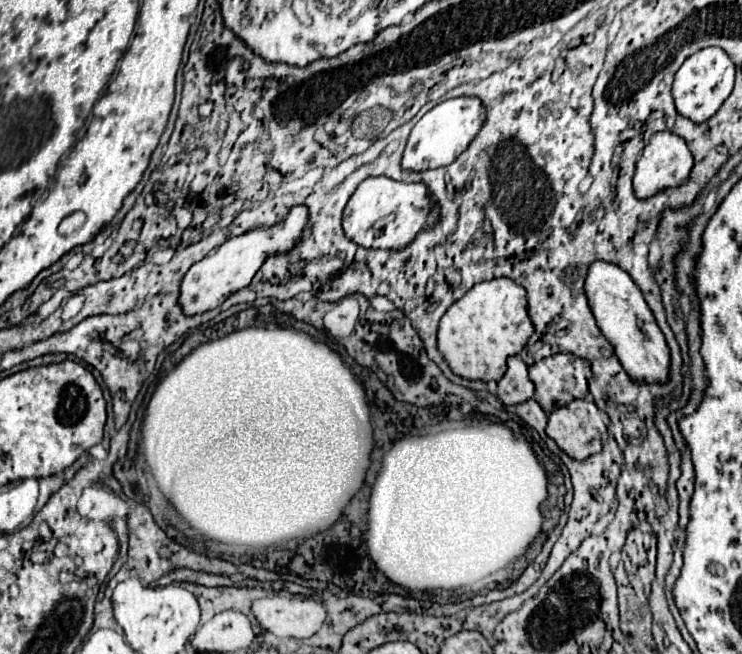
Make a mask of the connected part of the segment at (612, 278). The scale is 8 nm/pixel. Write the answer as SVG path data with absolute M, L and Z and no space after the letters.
M594 262L588 270L584 290L598 328L614 346L630 380L638 384L666 384L670 380L670 348L634 280L614 264Z

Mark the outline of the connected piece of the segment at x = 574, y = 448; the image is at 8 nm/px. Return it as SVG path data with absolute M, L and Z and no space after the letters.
M574 400L568 406L562 406L558 410L554 410L548 416L548 426L546 426L546 434L558 444L558 448L562 452L566 452L570 458L574 460L586 460L594 454L598 454L602 450L602 438L608 430L610 418L606 412L602 412L594 402L588 400Z

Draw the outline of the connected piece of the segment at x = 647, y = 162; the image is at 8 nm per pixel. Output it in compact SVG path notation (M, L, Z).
M664 130L654 134L654 138L648 142L648 146L642 152L642 158L636 164L636 174L634 174L634 194L640 200L648 200L658 192L664 192L668 188L676 188L684 184L690 178L694 166L694 158L682 138L676 134Z

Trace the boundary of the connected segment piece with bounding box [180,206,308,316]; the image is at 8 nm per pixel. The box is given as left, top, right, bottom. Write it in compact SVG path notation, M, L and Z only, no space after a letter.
M294 206L284 220L280 220L274 226L268 228L256 228L246 234L228 238L222 246L218 246L214 252L210 252L206 258L196 262L184 276L180 286L180 306L186 310L186 314L202 314L216 306L220 306L228 296L234 292L246 288L254 274L260 270L260 266L268 260L268 256L280 256L288 254L296 248L300 242L304 228L308 224L308 208L306 206Z

